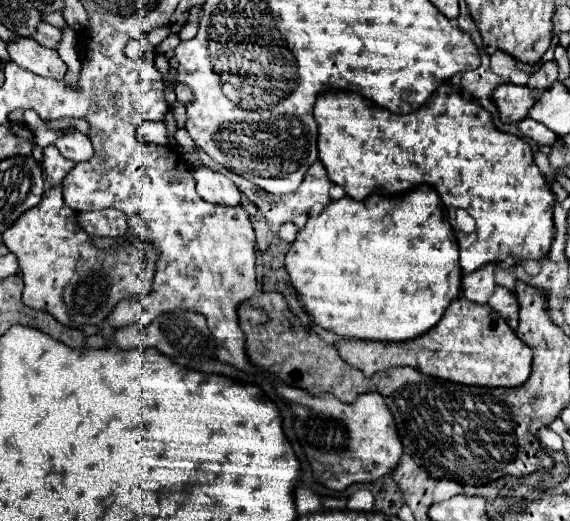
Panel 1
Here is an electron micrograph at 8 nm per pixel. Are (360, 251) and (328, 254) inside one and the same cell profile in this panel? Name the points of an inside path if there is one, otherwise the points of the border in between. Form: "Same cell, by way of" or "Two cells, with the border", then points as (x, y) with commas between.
Same cell, by way of (344, 249)

